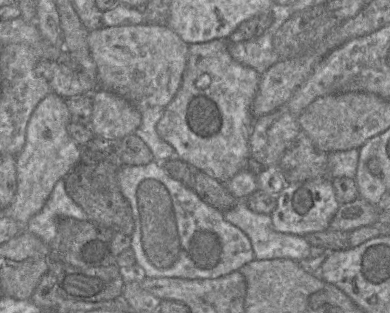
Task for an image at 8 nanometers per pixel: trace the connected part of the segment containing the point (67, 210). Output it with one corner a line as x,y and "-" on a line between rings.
59,179
43,208
29,220
25,230
49,245
57,233
59,220
67,217
89,219
84,210
67,194
64,179

